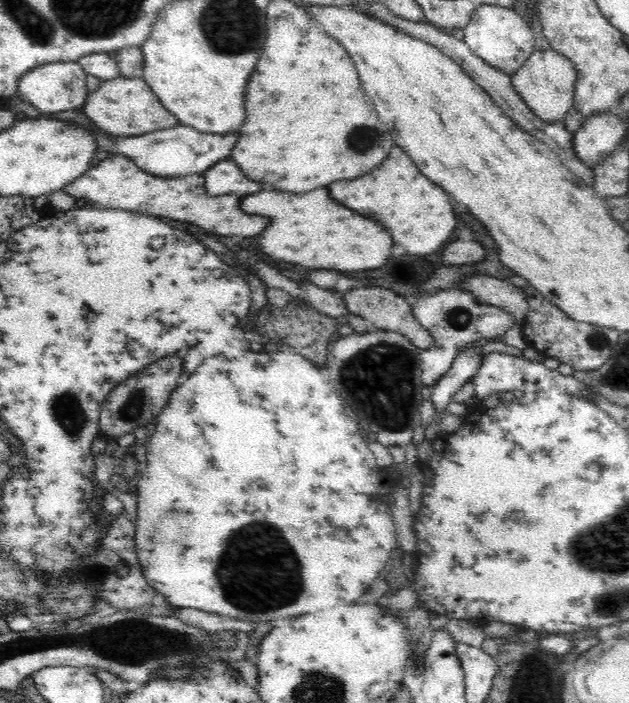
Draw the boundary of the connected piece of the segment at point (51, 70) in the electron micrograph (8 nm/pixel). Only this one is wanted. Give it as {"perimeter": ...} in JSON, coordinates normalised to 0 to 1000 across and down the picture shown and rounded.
{"perimeter":[[[124,87],[67,91],[32,111],[25,137],[48,145],[68,162],[102,159],[102,156],[129,156],[141,134],[138,107]]]}

